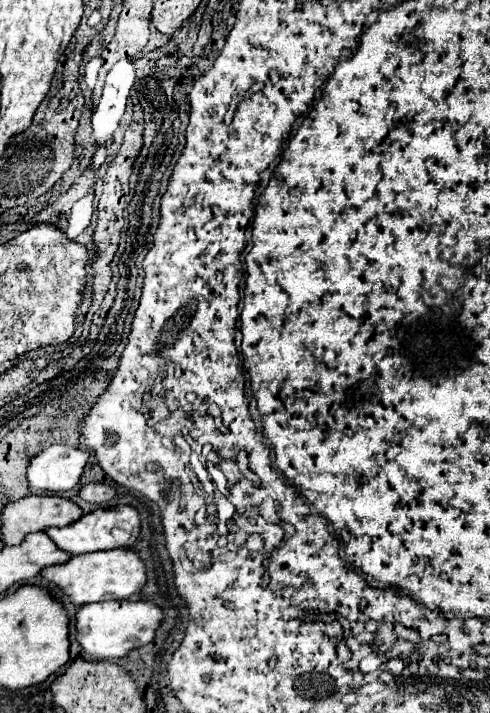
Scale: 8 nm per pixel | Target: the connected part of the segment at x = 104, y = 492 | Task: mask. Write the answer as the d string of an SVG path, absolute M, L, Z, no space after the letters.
M100 482L84 484L80 488L80 498L84 498L86 502L108 502L114 496L116 496L116 490L108 484L100 484Z

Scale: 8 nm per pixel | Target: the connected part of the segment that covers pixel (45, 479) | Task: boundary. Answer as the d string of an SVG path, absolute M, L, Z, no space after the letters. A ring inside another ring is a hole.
M66 444L42 450L28 466L30 486L46 492L64 492L80 482L90 454Z

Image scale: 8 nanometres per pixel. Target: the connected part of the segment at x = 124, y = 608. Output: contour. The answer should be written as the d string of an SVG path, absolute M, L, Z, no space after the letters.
M108 600L86 604L76 616L76 640L96 660L124 658L130 650L142 648L154 642L154 634L164 620L164 612L158 604L146 600Z

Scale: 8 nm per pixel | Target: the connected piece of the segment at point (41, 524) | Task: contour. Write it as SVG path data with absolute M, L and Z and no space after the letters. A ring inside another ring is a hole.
M26 496L10 502L2 512L4 544L20 544L26 534L50 526L68 526L82 518L82 508L60 496Z

